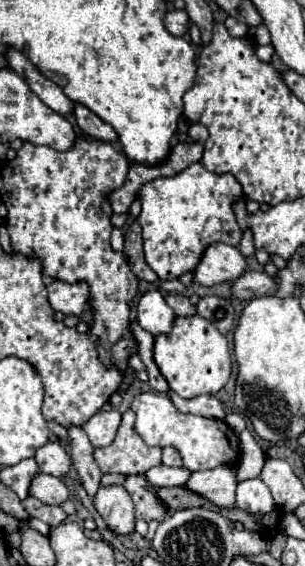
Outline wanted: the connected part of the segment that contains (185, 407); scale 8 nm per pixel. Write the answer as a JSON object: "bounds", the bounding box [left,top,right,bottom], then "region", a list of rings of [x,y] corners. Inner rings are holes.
{"bounds":[169,391,225,419],"region":[[[169,391],[169,397],[175,403],[175,407],[179,411],[183,411],[183,413],[193,413],[193,415],[201,415],[201,417],[213,417],[213,419],[225,419],[223,405],[213,395],[199,395],[195,399],[183,399],[183,397],[175,395],[173,391]]]}

